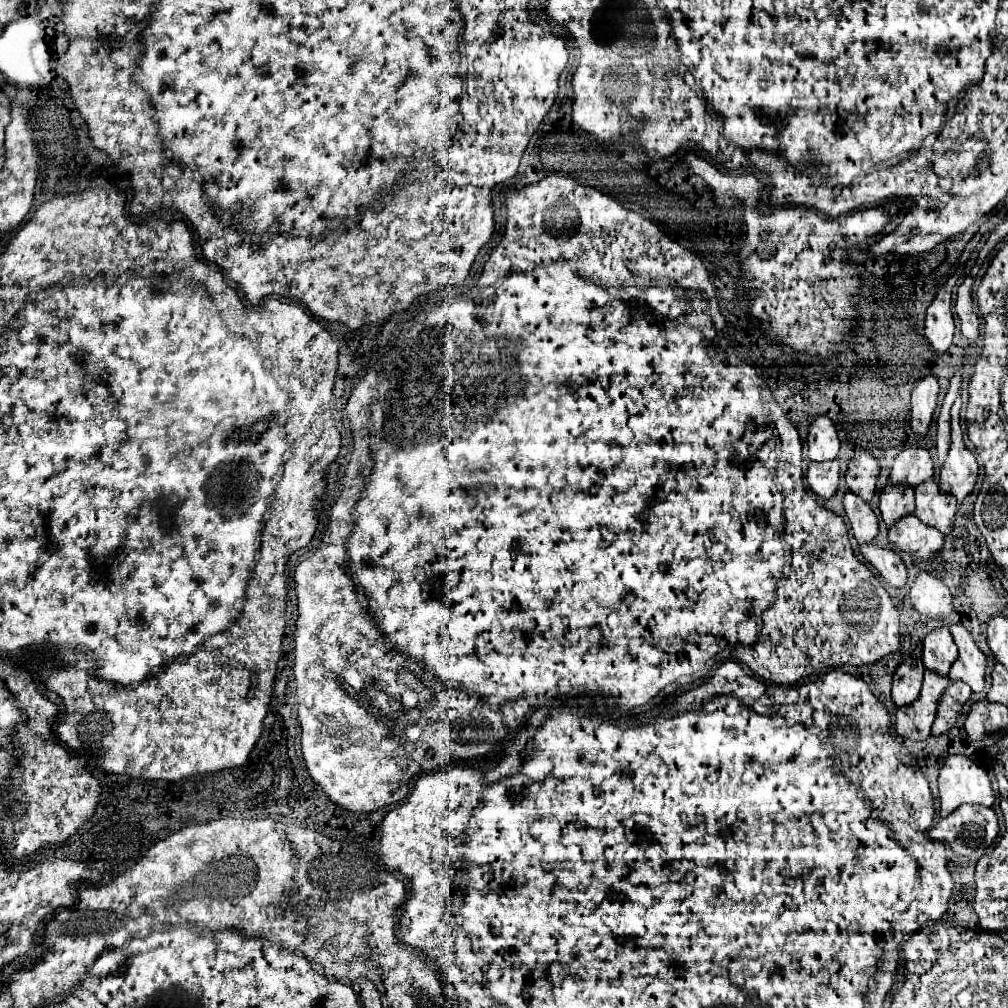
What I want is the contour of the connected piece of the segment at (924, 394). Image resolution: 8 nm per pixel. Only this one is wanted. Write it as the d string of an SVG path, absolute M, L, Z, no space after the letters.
M934 375L922 377L912 389L912 431L918 437L922 437L930 427L938 393L940 393L940 383Z

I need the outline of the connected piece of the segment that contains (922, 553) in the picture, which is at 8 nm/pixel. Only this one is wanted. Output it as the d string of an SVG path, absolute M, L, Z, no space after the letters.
M906 515L898 519L888 529L888 537L898 549L922 559L938 555L944 543L944 535L934 527L924 525L916 515Z

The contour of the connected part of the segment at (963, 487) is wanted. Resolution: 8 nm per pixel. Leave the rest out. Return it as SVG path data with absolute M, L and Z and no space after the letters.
M961 396L951 408L951 441L948 457L940 467L938 483L942 491L952 493L958 501L962 501L976 485L978 463L974 453L964 443L964 433L960 424Z

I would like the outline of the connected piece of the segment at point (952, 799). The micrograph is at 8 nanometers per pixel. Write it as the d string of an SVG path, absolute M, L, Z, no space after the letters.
M950 755L944 759L938 777L940 815L950 815L962 803L978 803L990 807L994 791L984 767L968 757Z

